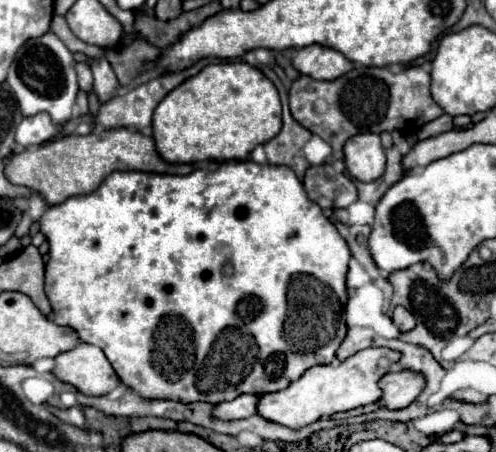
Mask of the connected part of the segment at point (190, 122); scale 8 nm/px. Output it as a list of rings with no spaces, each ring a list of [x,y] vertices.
[[[246,62],[208,64],[200,74],[176,86],[152,118],[154,142],[166,162],[244,160],[256,144],[272,140],[282,128],[278,90]]]

